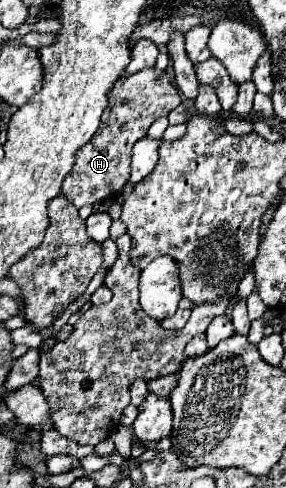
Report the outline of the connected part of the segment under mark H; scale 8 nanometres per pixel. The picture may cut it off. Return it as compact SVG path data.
M145 68L133 76L123 76L111 92L109 114L105 116L97 136L93 136L91 142L87 142L75 154L75 166L63 180L61 192L69 198L69 202L81 208L119 194L129 178L133 144L147 134L153 120L157 120L159 116L167 116L173 108L179 106L179 102L181 96L163 70Z

